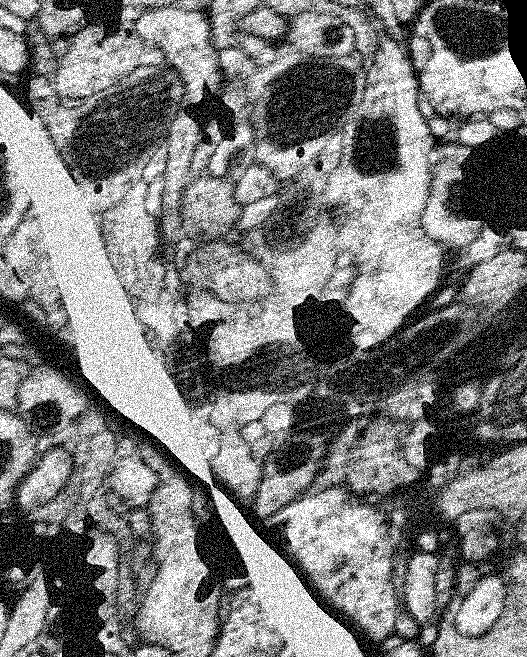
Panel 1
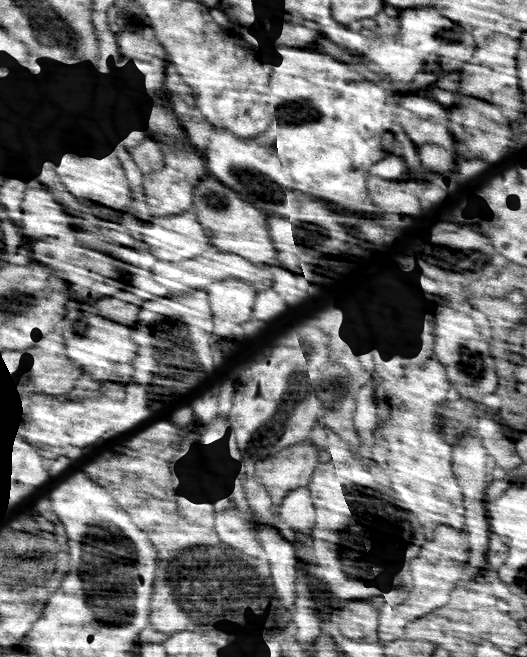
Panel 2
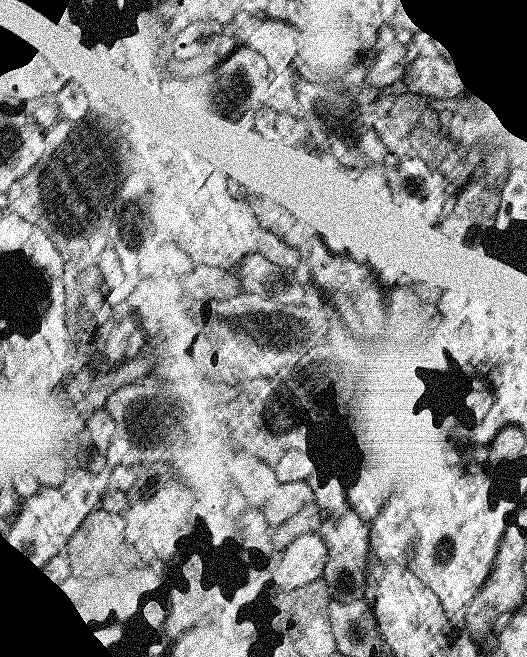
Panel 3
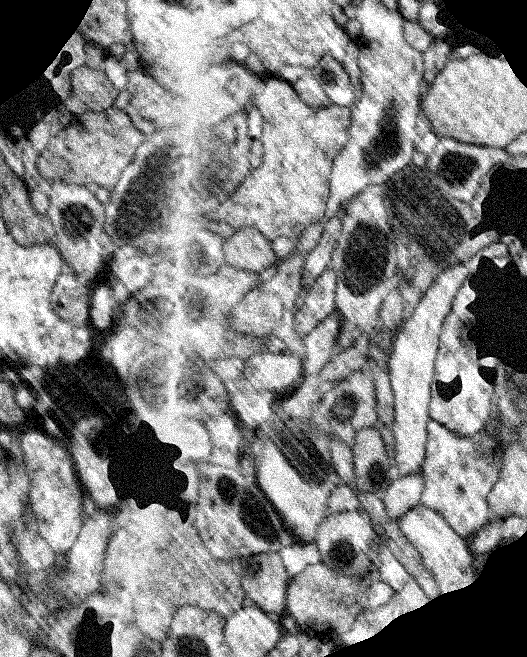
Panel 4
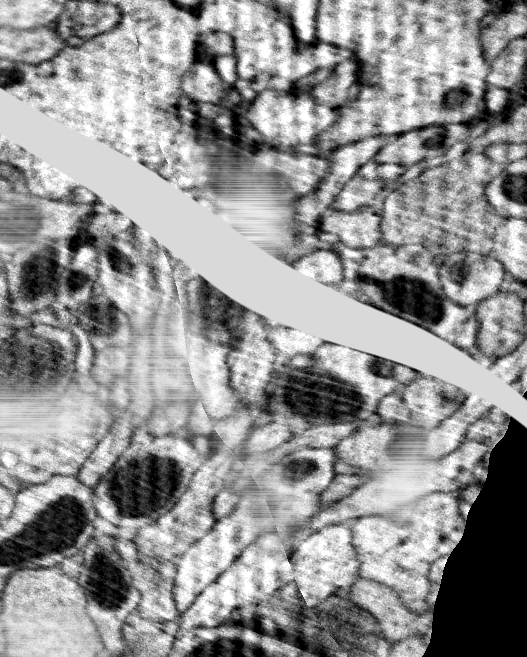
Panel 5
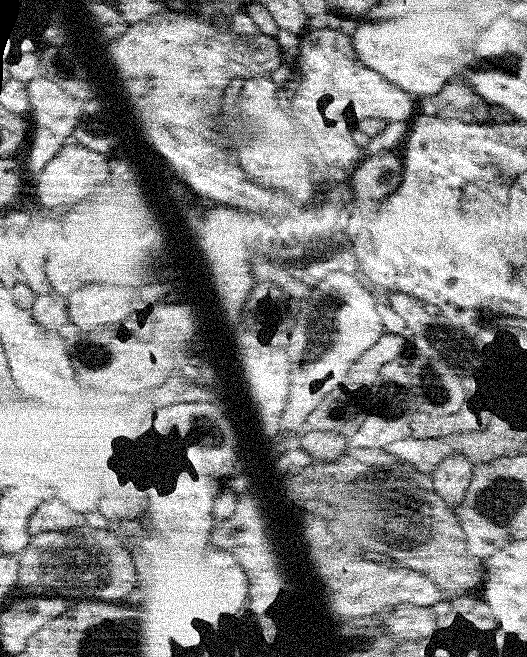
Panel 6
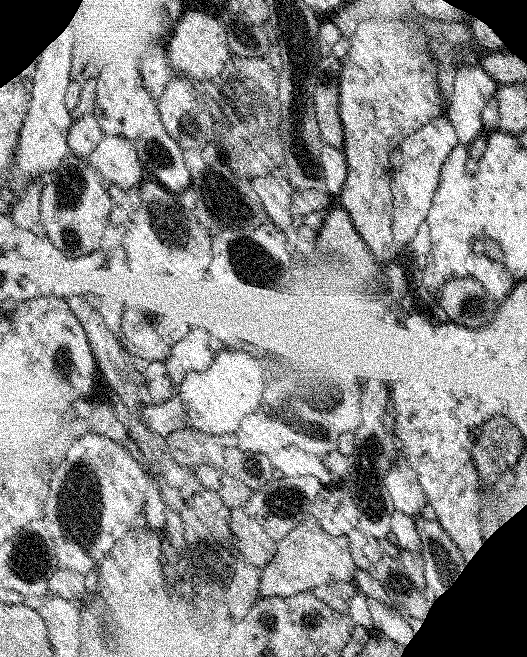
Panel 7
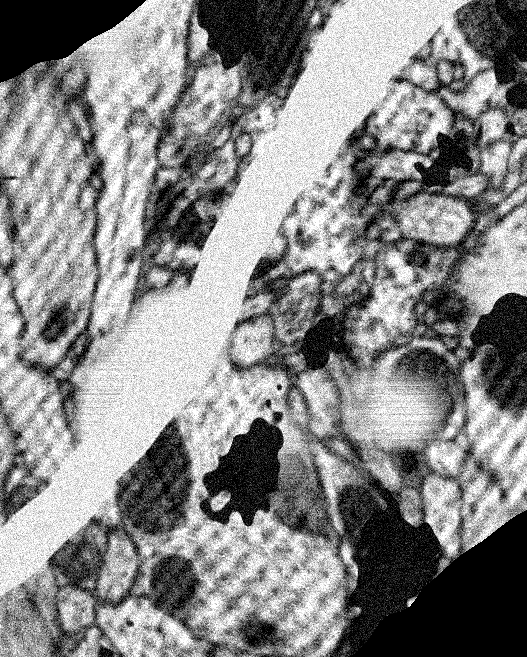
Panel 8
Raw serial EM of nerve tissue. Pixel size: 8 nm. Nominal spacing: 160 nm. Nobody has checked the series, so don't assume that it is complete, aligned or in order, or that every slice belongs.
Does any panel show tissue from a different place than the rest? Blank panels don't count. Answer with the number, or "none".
8

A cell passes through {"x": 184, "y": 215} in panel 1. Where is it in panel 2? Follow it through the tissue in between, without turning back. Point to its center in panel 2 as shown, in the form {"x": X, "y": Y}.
{"x": 293, "y": 468}

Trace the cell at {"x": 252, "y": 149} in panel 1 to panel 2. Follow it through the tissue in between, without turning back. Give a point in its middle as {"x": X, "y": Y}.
{"x": 297, "y": 509}

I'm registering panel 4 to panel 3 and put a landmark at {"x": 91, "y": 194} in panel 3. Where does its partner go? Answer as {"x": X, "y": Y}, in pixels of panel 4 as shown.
{"x": 413, "y": 237}

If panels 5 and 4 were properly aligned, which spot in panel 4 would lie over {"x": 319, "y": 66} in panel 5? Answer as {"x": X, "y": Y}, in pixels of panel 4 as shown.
{"x": 0, "y": 524}

